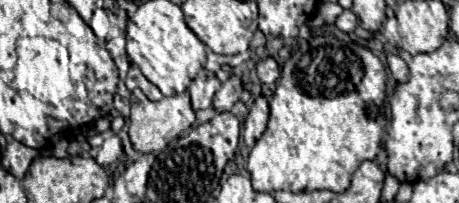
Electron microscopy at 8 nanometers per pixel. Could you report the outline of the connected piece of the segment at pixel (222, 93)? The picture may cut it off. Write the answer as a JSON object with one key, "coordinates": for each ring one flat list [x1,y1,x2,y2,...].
{"coordinates":[[232,74,232,76,222,84,222,88,216,92,216,96,214,96,214,108,216,108,218,112,230,110,230,108,234,106,234,102,240,100,242,90,244,90,242,78,236,76,236,74]]}

